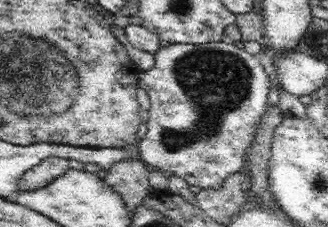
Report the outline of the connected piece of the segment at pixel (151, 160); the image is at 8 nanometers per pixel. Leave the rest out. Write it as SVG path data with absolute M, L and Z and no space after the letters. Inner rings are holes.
M205 41L197 45L189 43L169 44L166 47L159 47L154 53L155 66L152 69L141 71L139 73L139 84L149 95L151 99L151 108L149 111L149 120L146 123L149 132L145 139L141 140L136 148L139 159L147 165L149 169L161 171L168 176L179 176L187 181L189 185L198 185L201 189L213 188L217 189L223 185L232 173L241 171L243 167L243 155L246 150L254 143L255 131L262 116L266 113L268 94L271 93L271 83L266 75L264 68L257 55L248 53L245 48L241 49L235 44L227 44L219 41Z

